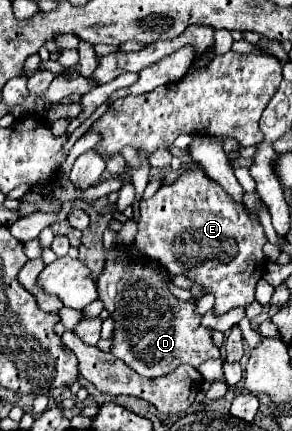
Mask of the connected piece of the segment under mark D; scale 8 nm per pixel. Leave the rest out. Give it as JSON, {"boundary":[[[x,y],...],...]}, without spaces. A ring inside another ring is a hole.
{"boundary":[[[117,249],[105,251],[105,267],[103,267],[101,275],[97,277],[99,299],[103,301],[111,319],[115,321],[111,353],[143,377],[163,377],[163,375],[171,373],[175,367],[179,367],[181,363],[199,367],[207,359],[221,357],[219,349],[215,347],[215,343],[211,339],[211,329],[203,327],[201,315],[195,313],[195,301],[177,299],[167,287],[167,277],[169,277],[169,273],[161,271],[159,263],[155,263],[155,261],[147,263],[143,257],[133,257],[129,251],[125,251],[119,257]]]}

